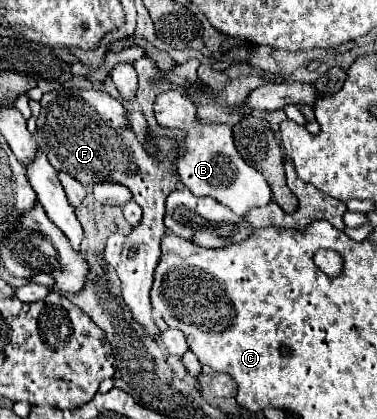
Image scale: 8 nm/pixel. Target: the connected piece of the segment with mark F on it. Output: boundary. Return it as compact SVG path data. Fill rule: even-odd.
M63 89L63 91L49 91L41 99L41 113L37 119L37 145L39 149L47 155L49 163L57 171L65 171L73 175L77 181L81 181L85 187L91 187L91 183L97 181L111 181L111 183L121 183L125 185L131 193L133 199L141 205L143 209L143 219L141 223L124 236L114 233L107 239L105 247L105 261L117 271L121 279L121 297L123 303L129 307L133 321L137 321L143 327L143 333L151 339L159 337L159 329L151 317L151 301L149 301L149 289L153 283L153 271L157 267L157 259L161 255L159 241L161 235L165 235L165 225L163 225L163 215L165 215L165 199L167 195L177 189L177 171L173 171L173 155L177 155L177 141L165 139L165 137L151 137L153 143L157 143L157 159L149 159L145 151L141 151L141 145L137 139L133 139L133 133L129 131L127 123L107 123L107 93L105 91L83 91L83 89Z

